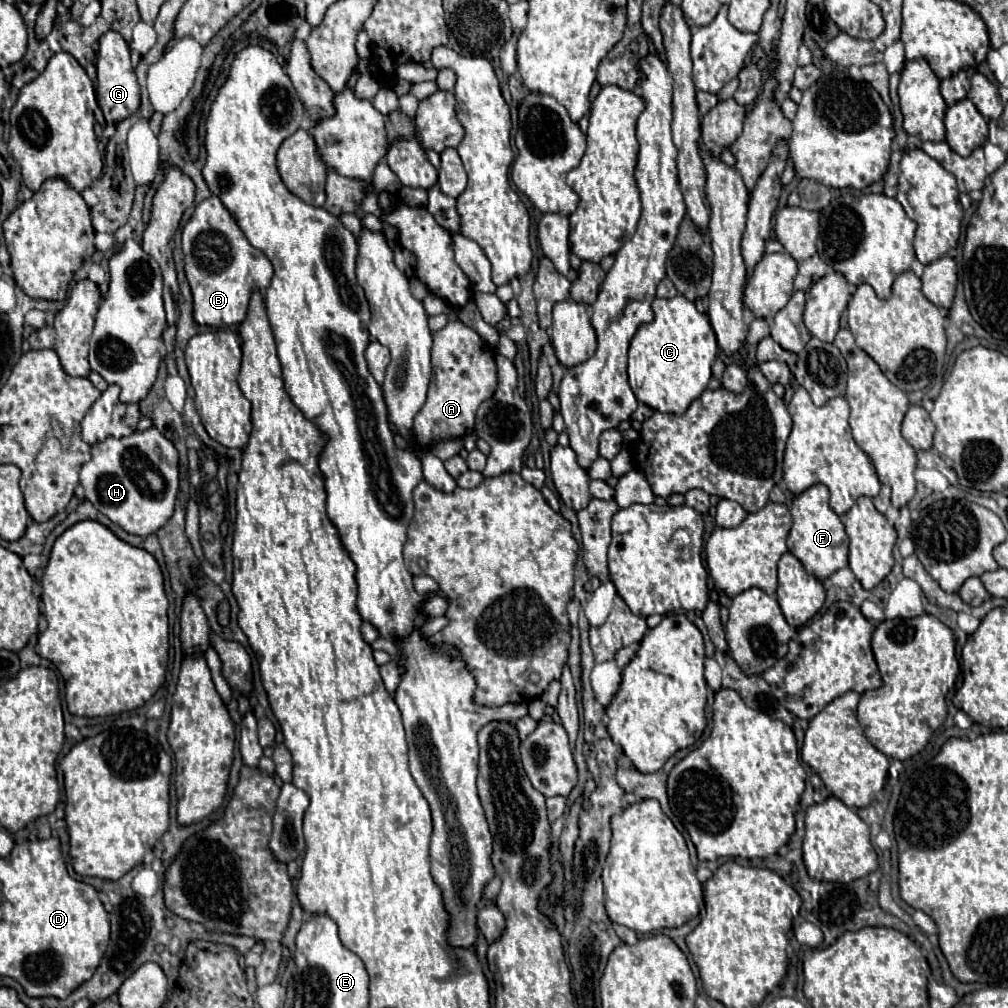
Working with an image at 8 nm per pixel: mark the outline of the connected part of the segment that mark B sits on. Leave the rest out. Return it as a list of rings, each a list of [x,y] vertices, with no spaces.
[[[215,195],[201,201],[183,225],[183,253],[185,275],[195,301],[193,317],[199,325],[229,327],[241,323],[247,315],[253,289],[267,289],[273,277],[273,265],[267,255],[247,241],[233,215]]]

